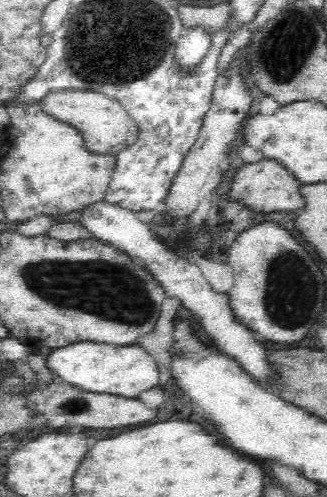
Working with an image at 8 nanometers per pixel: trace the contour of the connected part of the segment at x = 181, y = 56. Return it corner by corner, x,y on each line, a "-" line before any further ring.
202,28
184,31
177,39
174,50
174,64
178,70
191,72
205,56
213,40

